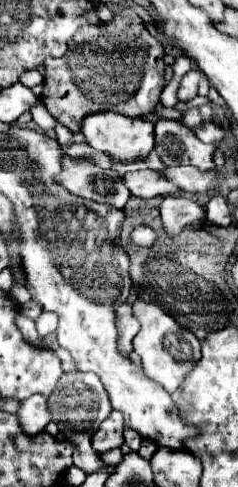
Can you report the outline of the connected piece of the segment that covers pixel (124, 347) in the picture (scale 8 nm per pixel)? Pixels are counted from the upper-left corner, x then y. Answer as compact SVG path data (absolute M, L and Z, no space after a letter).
M122 304L116 310L116 328L118 328L118 350L126 356L130 356L132 352L132 340L140 330L138 320L132 314L130 304Z

